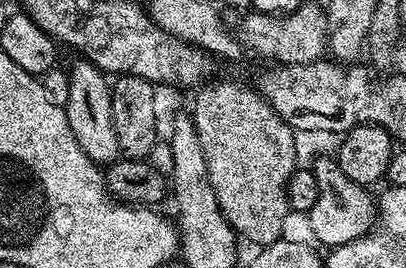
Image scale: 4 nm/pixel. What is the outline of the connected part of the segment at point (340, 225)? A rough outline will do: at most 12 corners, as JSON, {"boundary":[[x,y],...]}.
{"boundary":[[335,157],[311,163],[319,196],[307,215],[328,248],[373,229],[378,206]]}

